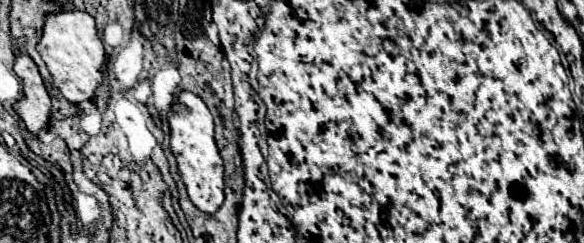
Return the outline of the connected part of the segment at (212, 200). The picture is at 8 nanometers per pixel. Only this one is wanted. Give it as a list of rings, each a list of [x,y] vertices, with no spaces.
[[[180,92],[168,114],[168,124],[170,124],[170,150],[178,162],[178,170],[184,180],[190,202],[198,210],[214,214],[224,202],[224,182],[222,182],[224,162],[214,142],[214,120],[210,110],[206,108],[200,96],[192,92]]]

